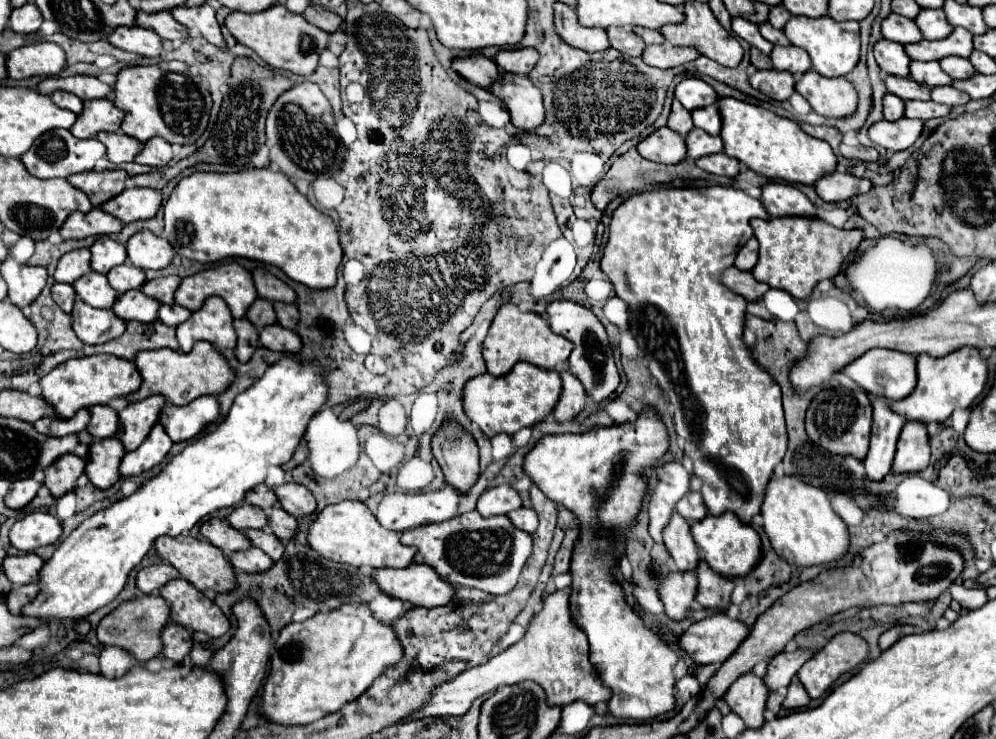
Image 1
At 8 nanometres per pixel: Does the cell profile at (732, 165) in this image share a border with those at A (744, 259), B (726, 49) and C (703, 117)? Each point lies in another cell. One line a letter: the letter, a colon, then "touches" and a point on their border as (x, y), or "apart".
A: apart
B: apart
C: apart

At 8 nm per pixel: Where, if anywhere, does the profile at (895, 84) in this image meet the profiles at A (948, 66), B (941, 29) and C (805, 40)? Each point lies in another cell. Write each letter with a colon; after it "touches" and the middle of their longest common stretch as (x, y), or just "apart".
A: apart
B: apart
C: apart

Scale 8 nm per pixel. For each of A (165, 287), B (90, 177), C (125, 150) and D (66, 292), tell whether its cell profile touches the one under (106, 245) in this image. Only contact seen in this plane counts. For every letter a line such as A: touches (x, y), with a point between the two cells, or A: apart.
A: apart
B: apart
C: apart
D: apart

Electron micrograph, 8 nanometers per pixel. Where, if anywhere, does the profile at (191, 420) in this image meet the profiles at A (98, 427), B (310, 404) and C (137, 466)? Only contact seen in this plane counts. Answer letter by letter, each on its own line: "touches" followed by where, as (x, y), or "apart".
A: apart
B: touches (196, 438)
C: touches (165, 431)

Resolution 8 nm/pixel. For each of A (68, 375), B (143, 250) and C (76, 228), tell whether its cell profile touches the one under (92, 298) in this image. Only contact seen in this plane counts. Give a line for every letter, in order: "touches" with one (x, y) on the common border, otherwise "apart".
A: apart
B: apart
C: apart

